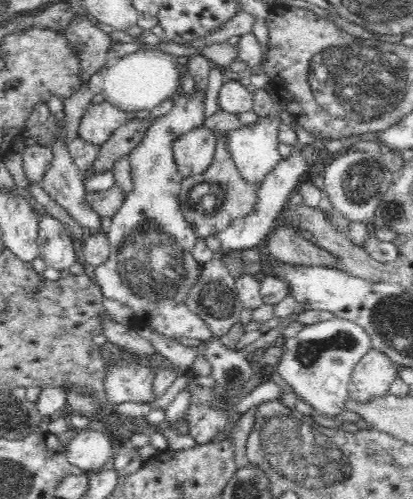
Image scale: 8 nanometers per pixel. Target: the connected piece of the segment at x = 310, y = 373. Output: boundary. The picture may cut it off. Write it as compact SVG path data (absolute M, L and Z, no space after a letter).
M333 316L330 320L306 325L295 338L283 344L284 353L276 366L298 399L306 401L318 415L337 420L347 410L350 378L360 360L373 349L366 330L354 321Z

